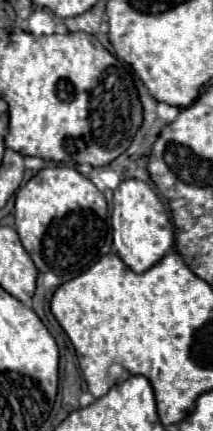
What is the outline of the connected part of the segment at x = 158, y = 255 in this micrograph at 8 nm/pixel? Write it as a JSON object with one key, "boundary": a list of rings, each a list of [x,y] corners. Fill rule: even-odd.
{"boundary":[[[139,179],[123,181],[113,195],[113,243],[119,257],[135,271],[143,273],[173,249],[173,225],[157,193]]]}

